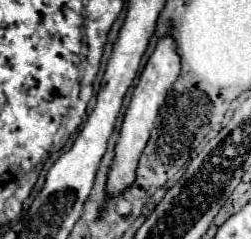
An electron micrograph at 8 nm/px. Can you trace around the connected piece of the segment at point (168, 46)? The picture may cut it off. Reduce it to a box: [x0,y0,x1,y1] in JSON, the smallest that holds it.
[107,34,181,194]

